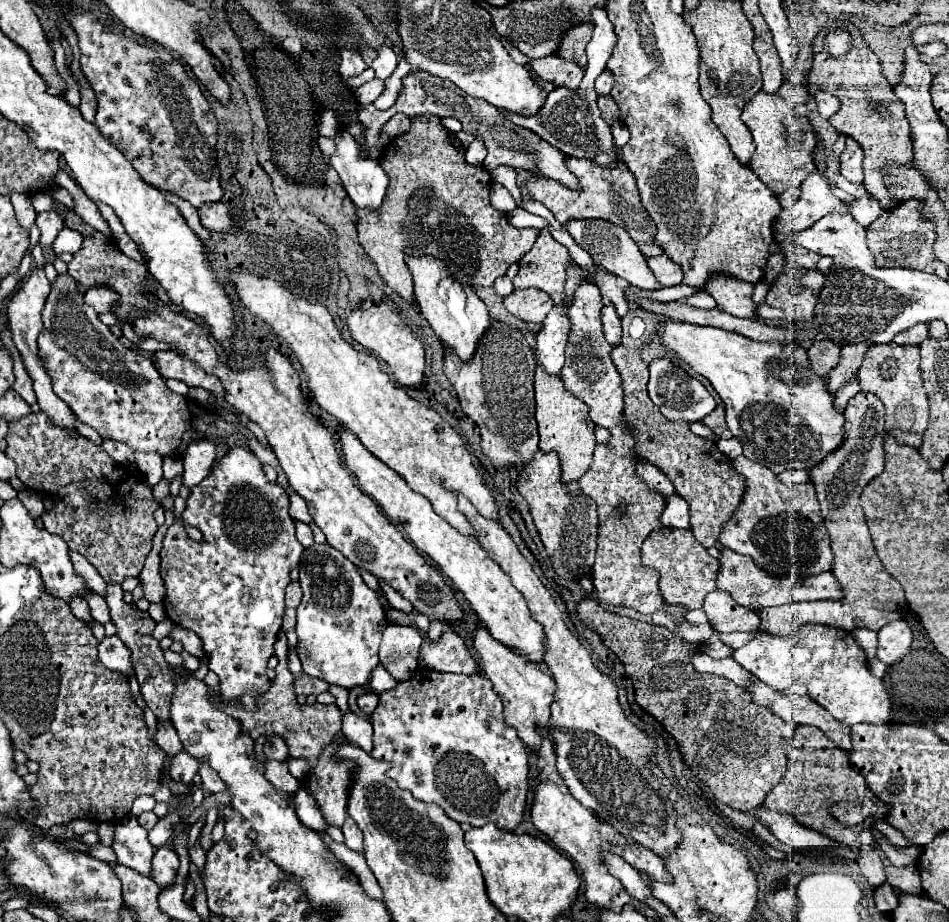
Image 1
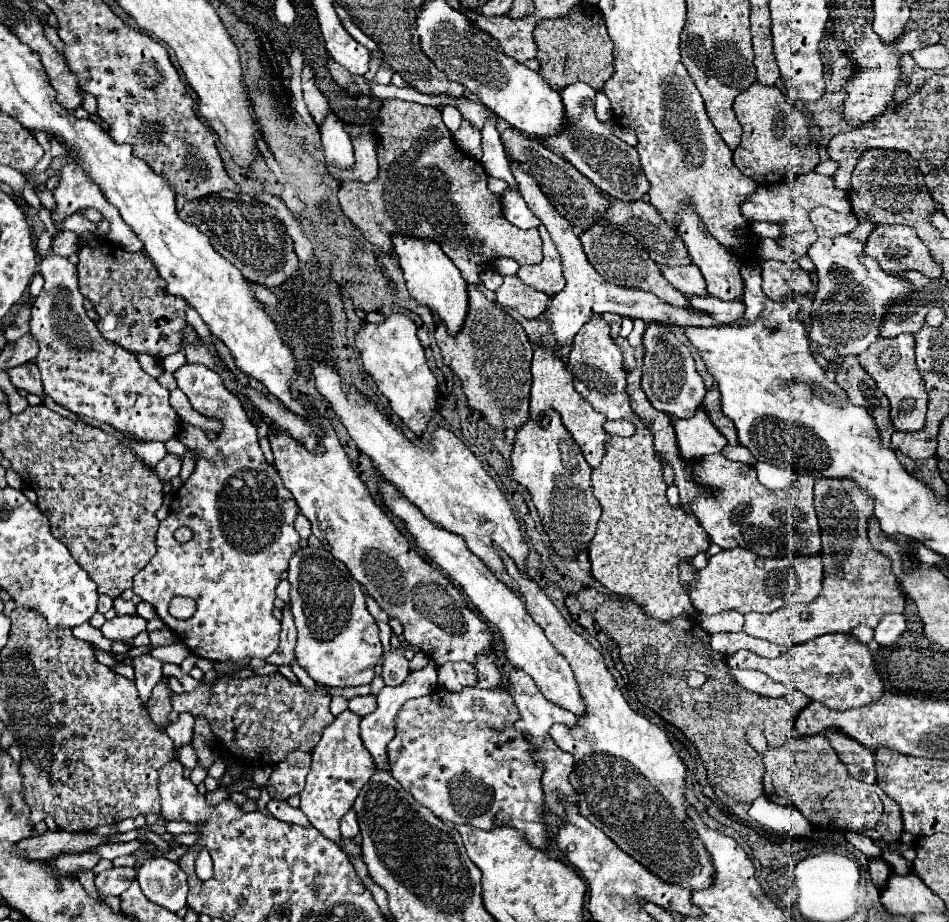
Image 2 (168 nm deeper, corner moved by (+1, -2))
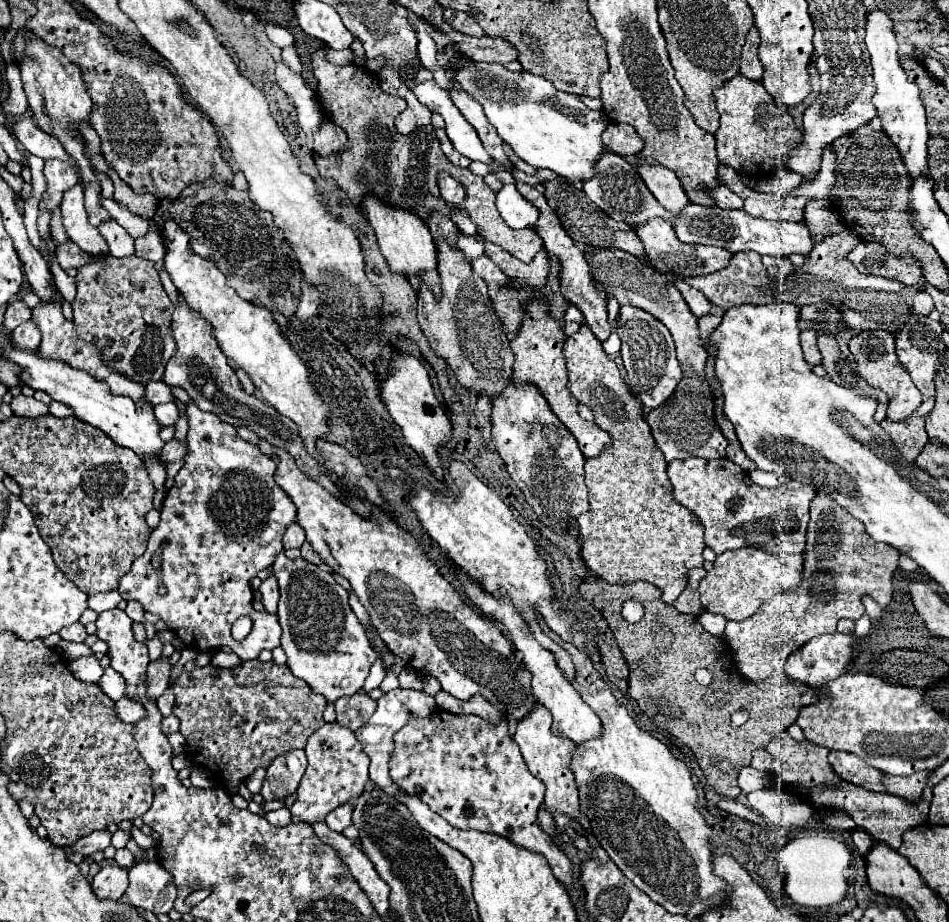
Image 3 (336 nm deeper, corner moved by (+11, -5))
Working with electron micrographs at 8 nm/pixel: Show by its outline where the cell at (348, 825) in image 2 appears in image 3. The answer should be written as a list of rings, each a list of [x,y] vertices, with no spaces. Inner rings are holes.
[[[345,803],[345,805],[337,807],[335,811],[331,811],[331,813],[327,815],[325,823],[329,825],[329,829],[341,833],[345,827],[351,825],[351,813],[353,813],[353,805],[351,805],[351,803]]]

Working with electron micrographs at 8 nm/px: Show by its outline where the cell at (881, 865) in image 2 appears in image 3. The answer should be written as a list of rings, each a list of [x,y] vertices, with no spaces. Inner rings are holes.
[[[857,829],[857,831],[853,831],[853,833],[851,833],[851,837],[853,837],[853,843],[855,843],[857,851],[861,853],[861,857],[867,857],[875,841],[873,841],[873,839],[871,839],[871,837],[869,837],[869,835],[863,831],[863,829]]]

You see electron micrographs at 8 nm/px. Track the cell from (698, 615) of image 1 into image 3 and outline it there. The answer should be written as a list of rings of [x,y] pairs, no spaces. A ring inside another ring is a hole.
[[[745,547],[735,551],[725,551],[717,555],[713,569],[699,581],[701,605],[705,611],[721,613],[731,621],[743,621],[757,613],[763,603],[773,595],[793,591],[801,583],[803,557],[801,555],[775,555],[761,551],[757,547]]]

